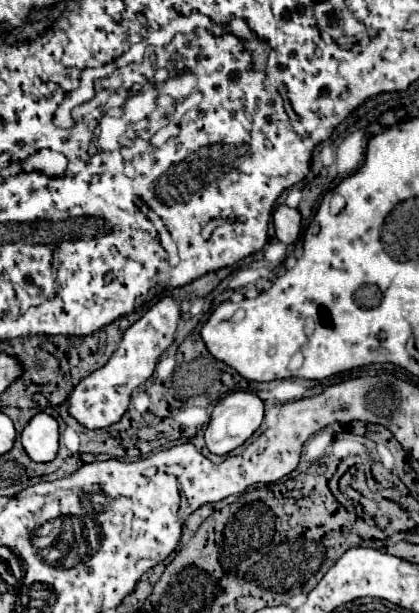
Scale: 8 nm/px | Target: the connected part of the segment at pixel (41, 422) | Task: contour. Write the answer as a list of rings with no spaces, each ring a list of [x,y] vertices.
[[[37,413],[23,429],[21,443],[35,463],[49,463],[57,455],[57,421],[47,413]]]

